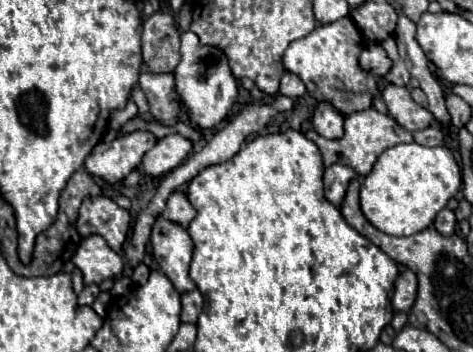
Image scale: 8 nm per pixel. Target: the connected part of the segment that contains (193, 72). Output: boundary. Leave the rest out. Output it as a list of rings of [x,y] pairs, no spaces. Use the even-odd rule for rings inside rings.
[[[185,31],[181,35],[181,63],[175,69],[175,81],[183,105],[187,105],[193,123],[201,129],[215,127],[221,119],[225,119],[237,99],[239,83],[231,73],[229,59],[225,59],[225,53],[217,51],[217,47],[205,47],[199,43],[193,31]]]

